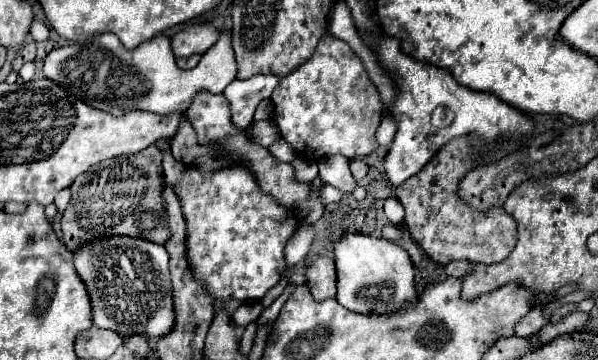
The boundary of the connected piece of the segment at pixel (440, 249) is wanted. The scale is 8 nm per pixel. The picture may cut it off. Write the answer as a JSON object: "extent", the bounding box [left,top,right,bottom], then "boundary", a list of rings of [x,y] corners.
{"extent":[396,135,516,267],"boundary":[[[470,135],[454,137],[418,175],[396,189],[396,197],[406,209],[404,229],[436,265],[444,267],[458,259],[492,265],[506,259],[516,245],[516,223],[504,207],[492,207],[492,213],[474,211],[474,207],[466,207],[466,203],[454,195],[462,175],[476,165],[476,159],[478,153],[472,149]]]}

